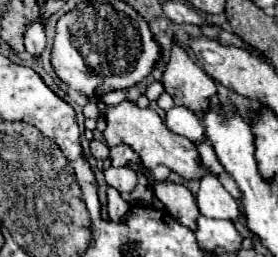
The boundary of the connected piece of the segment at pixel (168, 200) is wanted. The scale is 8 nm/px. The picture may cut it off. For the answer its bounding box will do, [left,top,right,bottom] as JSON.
[153,181,201,231]

